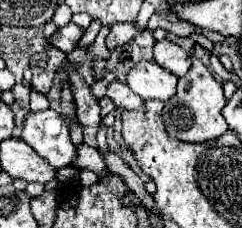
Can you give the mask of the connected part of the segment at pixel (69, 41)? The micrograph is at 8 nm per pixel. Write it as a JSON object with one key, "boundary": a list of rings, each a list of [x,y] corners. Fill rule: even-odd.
{"boundary":[[[68,23],[66,27],[58,29],[58,31],[52,35],[50,43],[52,43],[56,49],[64,51],[64,53],[72,53],[74,49],[78,49],[82,35],[84,35],[84,29],[82,29],[82,27],[74,25],[74,23]]]}

